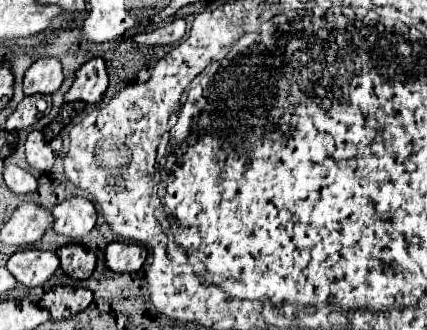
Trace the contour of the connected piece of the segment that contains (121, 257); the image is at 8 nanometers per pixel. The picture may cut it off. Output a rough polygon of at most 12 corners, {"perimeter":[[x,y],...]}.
{"perimeter":[[111,242],[107,266],[113,272],[141,270],[147,250]]}

